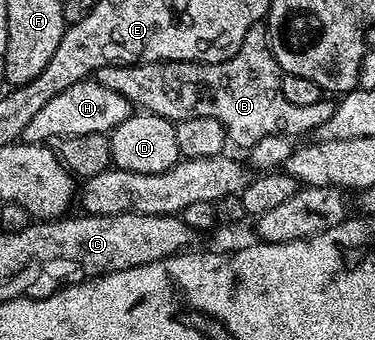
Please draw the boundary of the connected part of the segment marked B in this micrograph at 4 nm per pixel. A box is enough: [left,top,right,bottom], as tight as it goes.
[94,22,336,148]

